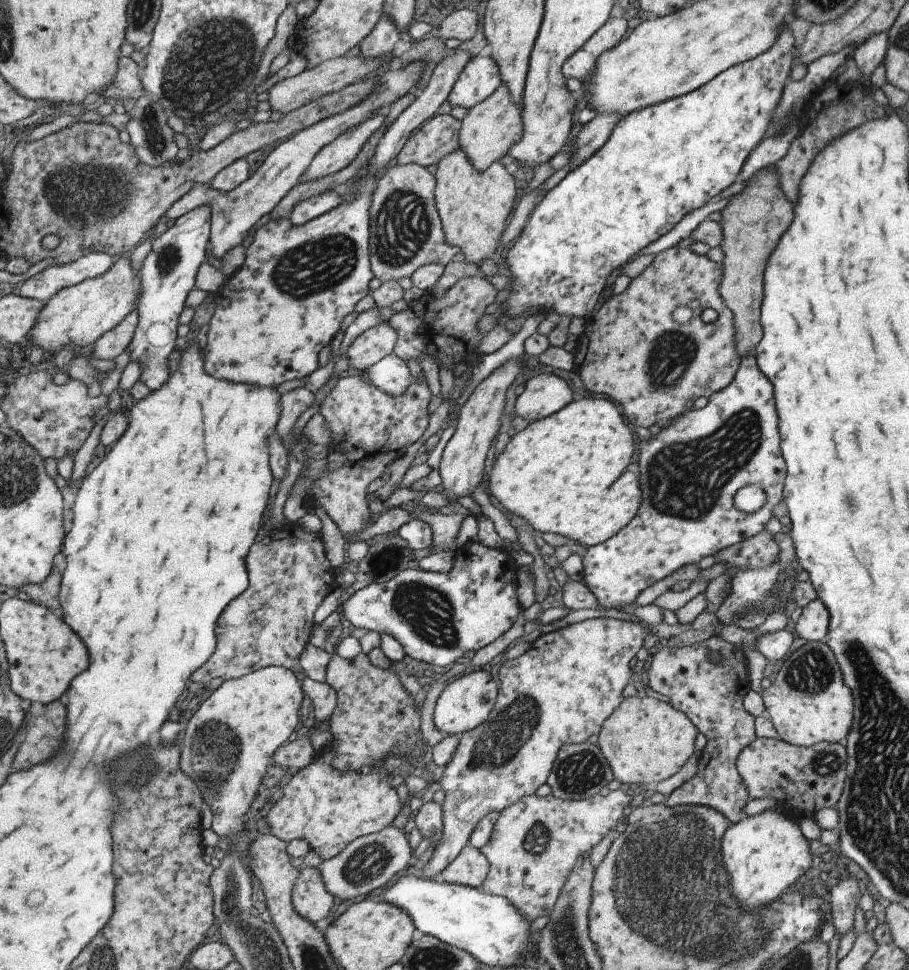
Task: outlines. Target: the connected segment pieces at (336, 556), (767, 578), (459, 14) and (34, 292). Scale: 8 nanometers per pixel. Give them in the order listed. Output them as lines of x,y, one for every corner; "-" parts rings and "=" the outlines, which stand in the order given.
306,505
306,513
316,515
322,522
320,528
320,539
324,546
325,558
330,562
331,568
340,566
343,556
346,555
345,541
335,523
327,516
319,505
=
778,560
765,568
745,568
736,570
730,579
730,591
724,595
723,601
715,615
723,625
735,625
742,629
752,629
763,624
766,619
765,600
767,593
776,581
778,574
=
466,8
453,11
446,16
438,27
438,38
445,41
447,38
455,40
469,40
477,30
478,14
=
89,253
68,265
55,265
29,277
16,290
22,297
48,303
68,286
103,276
118,259
107,253

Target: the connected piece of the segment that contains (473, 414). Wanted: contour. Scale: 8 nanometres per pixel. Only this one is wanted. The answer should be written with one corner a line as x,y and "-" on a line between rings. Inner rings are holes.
547,345
547,348
537,356
526,354
526,358
524,358
522,353
518,357
509,358
473,388
458,411
454,432
446,442
438,464
441,477
440,484
449,494
449,497
446,498
448,503
454,502
451,501
453,496
469,496
468,492
477,487
477,484
481,481
487,450
489,450
489,446
495,440
497,430
499,430
499,418
501,418
503,412
505,390
509,388
509,384
513,382
515,375
521,368
531,365
533,361
554,369
574,369
572,353
566,352
562,347

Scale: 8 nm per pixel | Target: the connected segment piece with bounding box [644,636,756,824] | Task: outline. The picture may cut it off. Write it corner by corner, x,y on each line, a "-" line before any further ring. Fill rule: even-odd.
716,636
682,648
668,648
663,645
650,658
647,685
653,692
669,698
674,709
685,714
697,732
705,736
705,746
699,754
695,776
679,785
668,794
668,807
675,805
708,806
724,814
728,821
738,821
737,812
749,800
746,786
736,769
736,758
741,749
756,737
754,716
743,708
743,697
750,691
746,660
737,646
720,640
-
717,653
717,662
710,662
707,656

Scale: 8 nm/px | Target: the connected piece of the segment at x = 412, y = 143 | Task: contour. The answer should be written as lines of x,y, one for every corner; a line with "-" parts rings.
435,113
422,122
397,153
396,162
429,166
458,148
460,122
448,114

